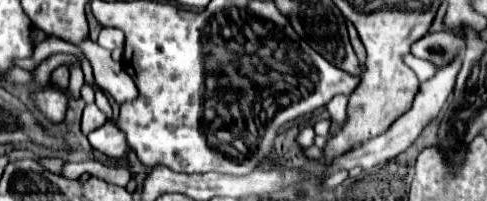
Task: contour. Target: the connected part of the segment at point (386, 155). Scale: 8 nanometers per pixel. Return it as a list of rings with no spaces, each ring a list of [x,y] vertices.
[[[460,56],[454,58],[450,64],[442,66],[442,68],[438,70],[438,74],[436,74],[432,80],[426,80],[426,82],[420,86],[420,92],[416,94],[412,108],[410,108],[404,116],[400,116],[400,118],[390,126],[390,130],[386,130],[384,134],[380,134],[380,136],[368,140],[366,144],[362,144],[362,146],[356,148],[354,152],[348,152],[348,154],[340,156],[340,160],[336,160],[336,162],[332,164],[332,168],[342,168],[342,166],[344,166],[346,170],[352,170],[354,166],[372,168],[372,166],[376,166],[376,164],[384,164],[384,162],[392,160],[394,156],[398,156],[400,152],[404,152],[404,150],[406,150],[406,148],[420,136],[424,124],[430,122],[430,120],[440,112],[440,108],[444,106],[448,94],[450,94],[452,88],[454,88],[454,82],[456,82],[456,76],[458,76],[460,66],[462,66]]]

